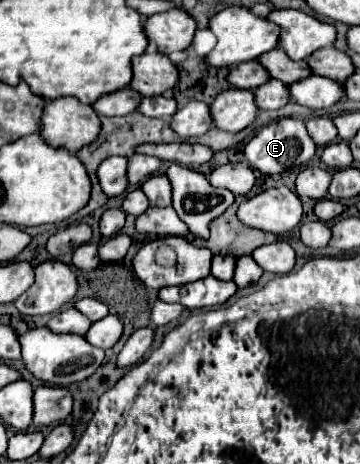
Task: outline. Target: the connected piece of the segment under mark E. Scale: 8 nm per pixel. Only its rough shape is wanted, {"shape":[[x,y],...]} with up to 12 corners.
{"shape":[[278,119],[244,155],[268,175],[306,165],[316,143],[302,119]]}

